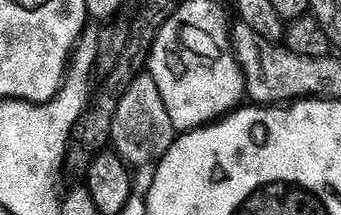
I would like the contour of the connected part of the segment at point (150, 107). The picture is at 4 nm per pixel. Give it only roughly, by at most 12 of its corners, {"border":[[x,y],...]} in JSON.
{"border":[[154,78],[133,79],[110,144],[133,169],[151,169],[178,133]]}

